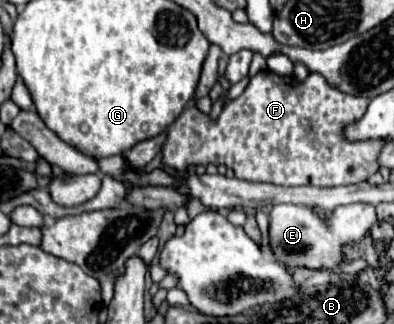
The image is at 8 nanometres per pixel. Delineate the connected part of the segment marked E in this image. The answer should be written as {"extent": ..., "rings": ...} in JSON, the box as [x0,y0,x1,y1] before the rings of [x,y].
{"extent":[269,203,377,267],"rings":[[[353,203],[333,209],[327,223],[319,221],[305,205],[275,205],[271,211],[269,243],[275,253],[275,261],[285,267],[337,267],[341,263],[341,251],[347,243],[363,239],[365,231],[377,223],[375,207],[367,203]]]}

